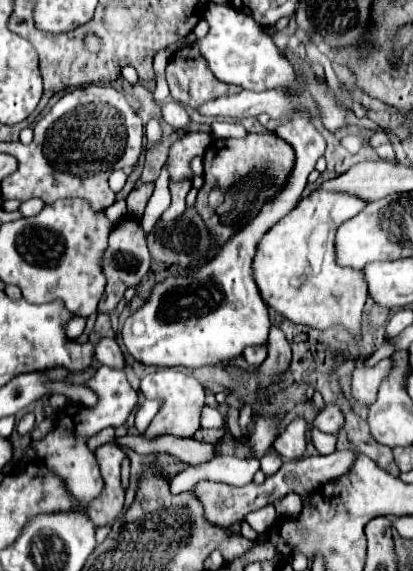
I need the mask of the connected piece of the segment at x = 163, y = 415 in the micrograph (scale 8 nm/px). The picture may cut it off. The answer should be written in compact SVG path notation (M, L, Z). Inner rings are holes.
M163 368L153 374L147 374L141 380L141 392L149 400L161 400L161 408L157 412L157 422L151 422L147 428L147 436L155 434L173 434L173 436L193 436L201 428L201 410L205 406L205 390L199 380L189 374L183 374L175 368Z

